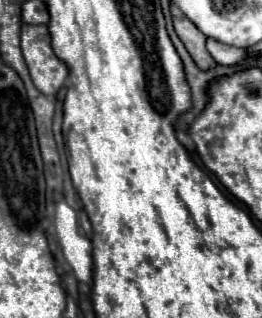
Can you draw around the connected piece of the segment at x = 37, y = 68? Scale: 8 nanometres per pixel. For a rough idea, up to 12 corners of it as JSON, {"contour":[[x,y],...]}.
{"contour":[[22,26],[30,78],[54,96],[68,76],[48,26]]}

